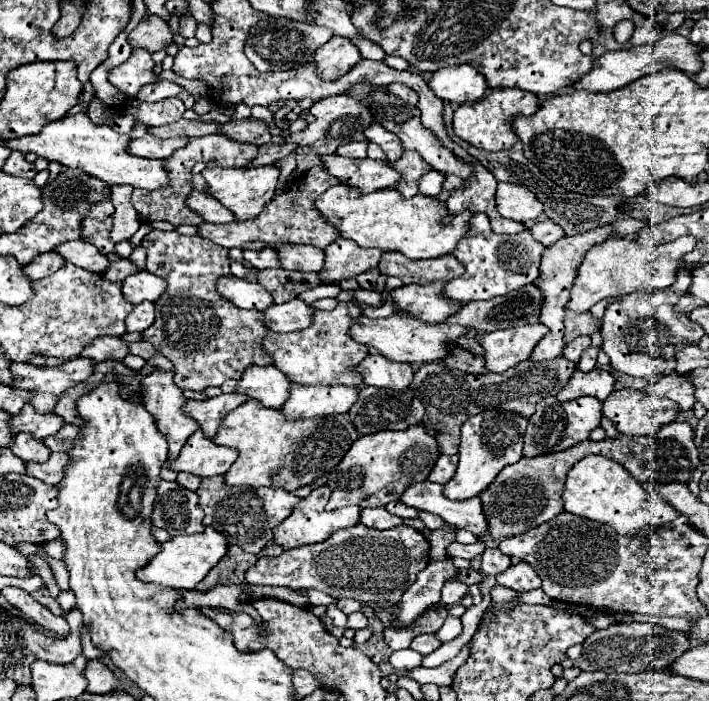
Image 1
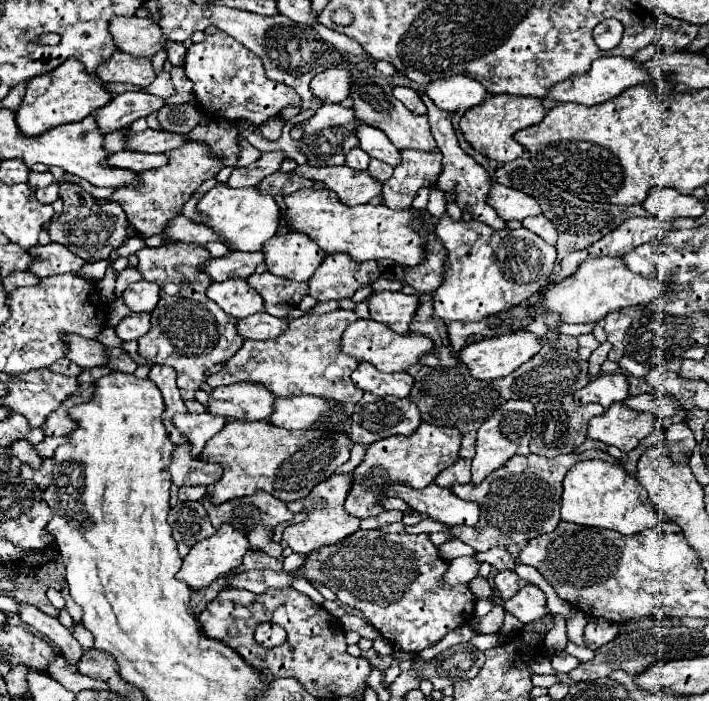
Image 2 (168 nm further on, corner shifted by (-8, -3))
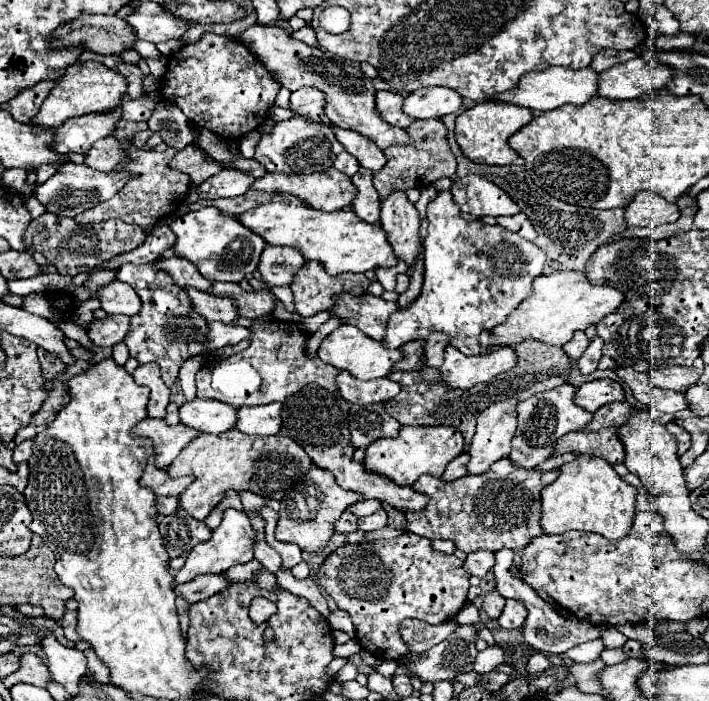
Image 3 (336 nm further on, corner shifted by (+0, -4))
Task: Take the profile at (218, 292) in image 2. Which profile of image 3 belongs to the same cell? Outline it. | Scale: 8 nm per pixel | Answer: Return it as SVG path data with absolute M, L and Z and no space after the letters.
M186 288L192 306L196 308L198 314L202 314L204 318L208 318L208 322L236 322L240 318L238 306L232 298L228 296L216 296L216 294L208 294L204 290L196 290L196 288Z

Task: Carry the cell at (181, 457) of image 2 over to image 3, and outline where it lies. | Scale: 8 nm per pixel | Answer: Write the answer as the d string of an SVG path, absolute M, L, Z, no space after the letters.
M156 454L150 456L150 462L144 470L144 476L140 480L140 484L148 486L156 496L180 496L188 484L192 484L196 478L194 476L182 476L182 478L172 478L168 474L168 470L164 468L156 468Z

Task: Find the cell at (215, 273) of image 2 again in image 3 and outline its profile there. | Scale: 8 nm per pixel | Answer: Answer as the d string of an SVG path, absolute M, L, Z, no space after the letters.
M174 256L174 258L170 258L170 260L158 260L156 266L158 266L160 270L172 274L174 282L176 282L178 286L182 286L182 288L194 286L194 288L198 288L198 290L208 290L208 288L214 284L214 280L204 278L204 276L200 274L200 270L198 270L196 264L192 264L192 262L186 260L186 258L180 258L180 256Z

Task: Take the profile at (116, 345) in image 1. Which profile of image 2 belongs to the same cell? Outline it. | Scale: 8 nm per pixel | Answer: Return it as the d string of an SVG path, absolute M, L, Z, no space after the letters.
M72 333L72 337L64 337L64 341L68 341L68 359L82 369L92 369L108 361L104 345L100 345L96 339L84 339Z

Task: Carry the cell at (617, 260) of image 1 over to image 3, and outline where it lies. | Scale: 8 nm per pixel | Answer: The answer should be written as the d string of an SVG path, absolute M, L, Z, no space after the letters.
M556 270L548 276L536 276L532 288L534 294L526 298L512 314L508 314L506 324L492 330L492 346L516 346L526 338L562 346L576 330L586 330L590 324L598 324L624 302L624 294L620 290L612 286L594 286L588 276L578 270Z

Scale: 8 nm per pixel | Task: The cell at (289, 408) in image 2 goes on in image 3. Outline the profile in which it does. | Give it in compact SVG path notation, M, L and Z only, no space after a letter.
M272 402L264 406L244 406L240 408L236 428L244 434L254 436L270 436L278 434L282 426L282 408L284 404Z

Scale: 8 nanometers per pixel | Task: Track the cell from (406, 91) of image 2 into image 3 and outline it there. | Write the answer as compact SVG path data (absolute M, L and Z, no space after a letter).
M390 90L376 92L376 106L384 116L384 120L392 126L408 128L414 122L414 118L402 112L402 104L404 104L404 96L398 92L390 92Z

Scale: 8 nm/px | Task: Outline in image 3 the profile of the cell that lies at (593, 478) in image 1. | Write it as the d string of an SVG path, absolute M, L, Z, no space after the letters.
M578 456L574 462L560 466L560 476L542 490L542 528L548 534L582 530L602 534L604 538L624 538L636 512L636 488L626 484L614 468L602 458Z

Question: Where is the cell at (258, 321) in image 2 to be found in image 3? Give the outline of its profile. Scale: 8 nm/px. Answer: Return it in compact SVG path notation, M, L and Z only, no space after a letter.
M210 322L212 330L212 352L216 348L228 346L228 344L238 344L240 340L246 340L252 336L250 328L238 326L238 324L224 324L224 322Z

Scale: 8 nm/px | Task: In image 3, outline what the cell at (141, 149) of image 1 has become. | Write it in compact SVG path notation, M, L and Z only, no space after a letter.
M64 164L62 168L58 168L58 172L46 180L44 184L40 184L36 188L36 198L48 208L48 212L54 212L58 216L68 216L74 218L76 214L96 206L98 202L104 202L108 198L112 198L128 180L132 178L132 174L128 170L112 170L112 172L100 172L90 168L88 164Z

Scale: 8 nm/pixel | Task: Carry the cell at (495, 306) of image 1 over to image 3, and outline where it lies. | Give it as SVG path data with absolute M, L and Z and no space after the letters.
M432 332L430 338L426 340L424 346L424 356L426 356L426 366L440 368L444 362L444 348L448 346L448 334L444 332Z

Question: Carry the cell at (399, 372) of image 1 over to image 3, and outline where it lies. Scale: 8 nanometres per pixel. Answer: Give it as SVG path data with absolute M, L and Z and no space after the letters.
M340 372L336 378L338 390L342 398L352 404L372 404L372 402L388 402L400 392L400 384L390 378L376 380L358 380L348 372Z

